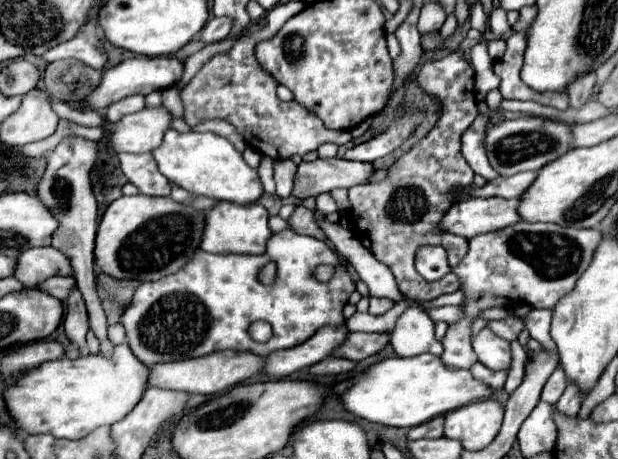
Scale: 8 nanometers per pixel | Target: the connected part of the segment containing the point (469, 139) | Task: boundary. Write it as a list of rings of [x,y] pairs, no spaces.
[[[478,114],[478,118],[472,122],[472,126],[468,126],[468,130],[464,130],[462,134],[462,156],[466,158],[466,162],[470,164],[470,168],[480,174],[486,180],[496,178],[496,170],[490,166],[486,150],[484,150],[484,138],[486,138],[486,130],[488,130],[488,118]]]

